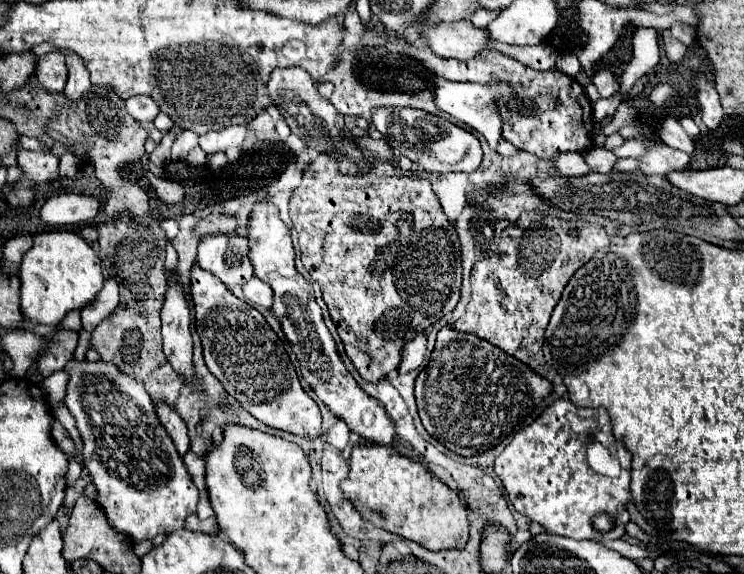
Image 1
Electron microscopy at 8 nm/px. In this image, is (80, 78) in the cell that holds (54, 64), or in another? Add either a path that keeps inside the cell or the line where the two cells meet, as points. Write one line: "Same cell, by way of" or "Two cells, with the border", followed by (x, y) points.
Two cells, with the border (63, 51), (63, 54), (65, 55), (65, 62), (67, 63), (67, 69), (69, 72), (68, 82), (66, 83), (65, 91)

